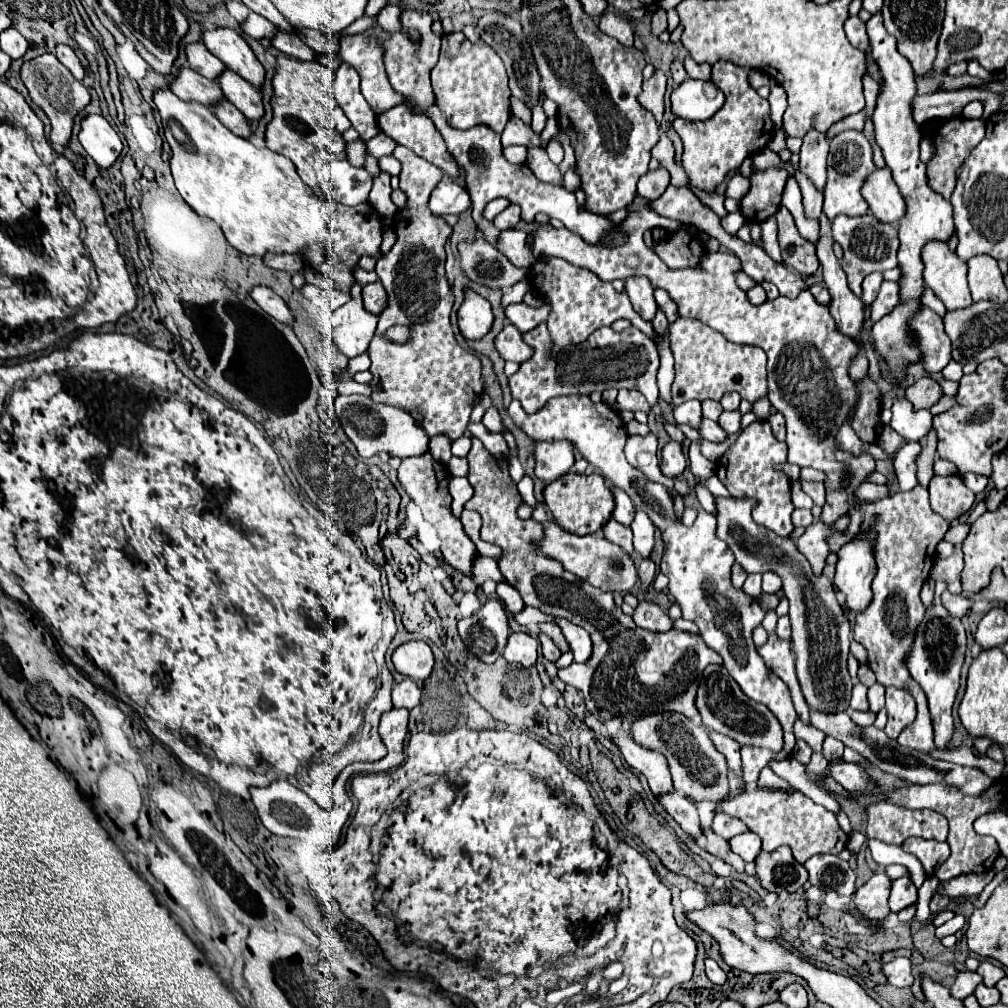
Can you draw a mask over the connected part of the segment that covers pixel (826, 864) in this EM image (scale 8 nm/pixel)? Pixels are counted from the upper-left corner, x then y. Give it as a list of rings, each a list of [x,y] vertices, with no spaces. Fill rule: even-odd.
[[[814,855],[804,863],[804,867],[810,873],[808,881],[824,891],[836,891],[838,895],[848,897],[856,891],[856,873],[850,869],[848,861],[842,861],[838,855]]]

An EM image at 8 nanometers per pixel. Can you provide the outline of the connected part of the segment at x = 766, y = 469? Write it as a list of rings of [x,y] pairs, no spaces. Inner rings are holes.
[[[760,419],[744,427],[738,439],[726,449],[726,453],[716,463],[716,475],[730,491],[730,495],[758,499],[758,507],[752,511],[754,521],[758,521],[758,525],[764,525],[782,537],[792,535],[792,531],[796,529],[792,523],[794,505],[790,497],[790,479],[784,473],[774,471],[776,463],[786,461],[786,451],[788,451],[786,443],[780,443],[772,435],[768,421]]]

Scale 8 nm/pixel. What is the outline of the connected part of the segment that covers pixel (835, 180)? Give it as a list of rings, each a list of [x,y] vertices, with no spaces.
[[[844,131],[830,139],[828,181],[826,181],[826,201],[824,201],[824,213],[828,215],[828,219],[834,219],[840,213],[856,217],[868,211],[868,203],[862,197],[860,189],[866,175],[870,175],[870,171],[874,171],[872,147],[862,131]]]

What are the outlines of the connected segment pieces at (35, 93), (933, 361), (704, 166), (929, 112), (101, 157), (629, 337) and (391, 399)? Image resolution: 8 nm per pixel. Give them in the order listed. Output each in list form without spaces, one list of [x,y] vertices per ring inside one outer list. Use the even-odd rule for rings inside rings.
[[[44,53],[44,55],[40,55],[40,57],[32,59],[32,61],[26,61],[22,65],[22,81],[30,91],[32,103],[38,109],[42,109],[48,115],[50,123],[52,123],[50,141],[54,145],[60,145],[60,147],[68,145],[76,113],[90,103],[88,89],[80,81],[76,81],[74,75],[70,75],[70,71],[66,71],[66,67],[52,53]]]
[[[922,307],[914,319],[908,321],[908,329],[916,339],[920,351],[920,363],[926,373],[942,371],[950,361],[950,337],[944,331],[944,323],[938,313],[928,307]]]
[[[718,61],[712,67],[712,81],[726,93],[724,105],[706,121],[674,119],[674,129],[682,137],[684,155],[682,165],[694,187],[714,191],[726,173],[738,169],[742,161],[756,151],[762,151],[774,137],[774,123],[770,123],[768,101],[762,99],[748,83],[750,67],[738,67],[732,61]]]
[[[968,87],[960,91],[938,91],[938,93],[916,95],[912,103],[912,117],[918,125],[934,117],[954,117],[956,113],[962,113],[964,105],[968,105],[970,101],[982,101],[984,117],[988,119],[992,113],[1000,109],[1002,95],[988,89],[976,89],[976,87]]]
[[[86,115],[78,139],[84,151],[104,169],[112,167],[122,151],[122,141],[102,115]]]
[[[542,323],[542,327],[536,327],[534,331],[524,333],[524,339],[534,347],[534,355],[528,361],[524,361],[520,369],[510,377],[510,387],[514,399],[520,399],[522,407],[528,413],[540,411],[546,405],[546,401],[556,395],[572,395],[572,393],[590,395],[592,391],[622,389],[622,387],[638,389],[648,399],[650,405],[656,405],[658,401],[656,373],[660,357],[654,341],[636,327],[628,327],[620,333],[614,333],[612,327],[600,327],[584,343],[568,345],[552,359],[548,357],[550,341],[546,323]]]
[[[402,145],[396,147],[394,157],[402,163],[400,189],[408,201],[396,213],[394,229],[398,239],[394,247],[376,263],[376,273],[388,293],[388,305],[378,315],[380,321],[368,347],[372,359],[372,399],[408,411],[430,437],[446,433],[450,439],[458,439],[466,431],[474,405],[482,401],[484,385],[480,359],[458,345],[450,323],[454,295],[444,275],[444,245],[450,237],[450,225],[428,209],[430,193],[444,173]],[[392,325],[410,325],[414,329],[414,343],[392,345],[382,339],[382,333]]]

